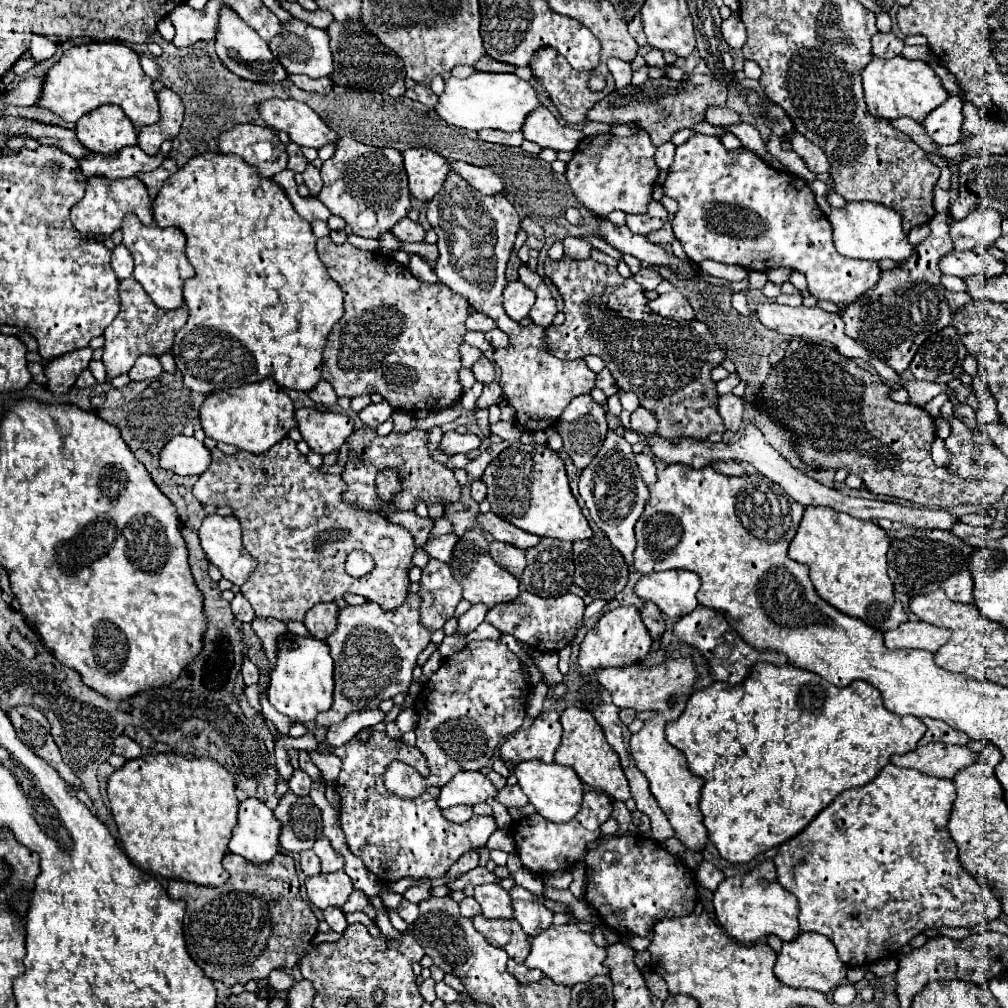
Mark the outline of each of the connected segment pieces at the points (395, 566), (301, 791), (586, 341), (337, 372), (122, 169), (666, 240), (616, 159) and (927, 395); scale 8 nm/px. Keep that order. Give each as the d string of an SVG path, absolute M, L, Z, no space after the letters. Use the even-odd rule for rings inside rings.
M284 438L260 456L244 450L226 456L218 448L212 448L210 456L212 462L208 470L196 480L192 494L204 506L214 504L234 508L234 516L242 524L242 544L258 562L256 572L252 572L250 580L240 588L240 592L246 596L258 616L302 622L304 614L314 604L334 602L336 598L344 598L344 594L348 592L378 602L384 610L394 610L404 604L406 590L410 586L408 566L414 554L414 540L404 528L390 524L380 514L372 510L360 510L354 504L344 502L342 494L348 486L344 486L342 476L324 474L318 468L312 468L306 456L298 452L296 442L290 438ZM352 550L366 550L374 558L376 566L370 574L352 578L344 572L346 556Z
M294 770L288 786L290 786L290 792L294 792L296 796L308 796L310 792L310 776L304 772L304 770Z
M562 258L558 262L546 260L544 262L544 276L548 276L554 286L558 288L562 300L564 300L564 324L562 326L550 326L546 338L546 348L560 360L578 360L586 358L588 354L600 356L606 362L606 368L612 372L616 384L620 390L630 390L638 396L640 406L650 410L658 418L658 436L668 440L678 438L694 438L704 440L712 432L724 434L726 428L718 416L716 404L718 404L718 392L716 384L710 380L710 372L714 366L718 366L726 354L724 350L714 342L712 334L708 332L708 326L696 320L690 322L674 322L664 320L662 316L650 312L646 306L648 298L642 294L642 286L636 284L632 278L622 278L616 268L610 268L606 264L588 260L570 260Z
M326 236L318 240L316 252L328 274L344 292L344 316L328 334L328 344L322 354L322 378L332 384L336 394L354 398L360 394L378 392L388 404L392 404L394 410L404 412L440 412L460 402L462 384L458 380L458 370L462 364L458 346L464 342L464 334L468 332L464 326L470 314L468 300L452 292L446 284L420 282L408 272L406 266L396 264L396 260L390 256L358 250L350 242L338 246Z
M130 146L130 148L122 148L116 156L96 156L96 154L88 154L82 160L78 160L80 164L80 172L90 178L90 176L104 176L110 180L118 180L118 178L130 178L136 172L148 172L154 170L158 164L162 164L162 154L158 156L146 156L146 152L140 152L138 146Z
M664 224L664 228L660 228L660 230L656 230L656 232L650 232L646 238L648 238L652 244L670 244L670 240L672 240L674 236L672 236L670 224Z
M644 130L628 138L620 138L614 134L586 136L578 144L574 158L568 162L566 170L566 178L574 198L596 218L604 218L614 210L626 214L646 212L646 206L652 200L652 186L660 172L654 164L654 152L656 146L650 144L650 136Z
M913 380L905 383L910 392L909 403L924 407L930 400L942 392L946 392L950 399L956 399L956 392L949 388L948 384L936 384L934 382Z

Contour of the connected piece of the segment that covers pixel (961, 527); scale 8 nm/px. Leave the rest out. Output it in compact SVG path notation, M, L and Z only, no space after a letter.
M958 522L952 532L958 536L958 538L966 538L966 536L986 536L990 530L988 528L974 528L974 526L968 526L968 524L962 524Z

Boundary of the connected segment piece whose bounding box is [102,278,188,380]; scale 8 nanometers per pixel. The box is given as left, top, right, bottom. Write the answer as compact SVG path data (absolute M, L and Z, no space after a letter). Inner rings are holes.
M122 280L120 282L120 312L114 318L114 322L104 330L104 368L106 368L106 376L112 380L114 376L120 374L128 374L128 370L132 368L134 360L142 354L152 354L152 356L160 356L166 350L172 350L172 342L176 332L184 326L186 318L188 318L188 308L182 306L178 310L160 310L156 308L156 304L148 302L148 294L144 292L144 288L134 280Z

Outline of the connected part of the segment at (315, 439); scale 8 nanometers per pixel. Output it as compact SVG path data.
M300 408L294 412L298 430L310 450L330 454L340 450L346 438L354 432L354 420L344 412L320 412L316 408Z

